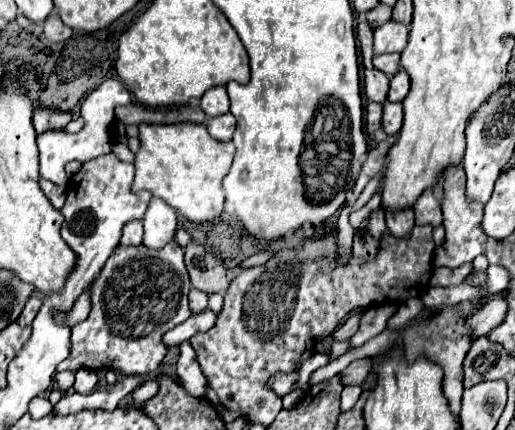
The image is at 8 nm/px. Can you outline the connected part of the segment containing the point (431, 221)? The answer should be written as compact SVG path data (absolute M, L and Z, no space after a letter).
M427 188L419 198L417 202L413 204L413 212L415 212L415 224L417 226L439 226L441 224L441 204L439 200L433 196L433 190Z

